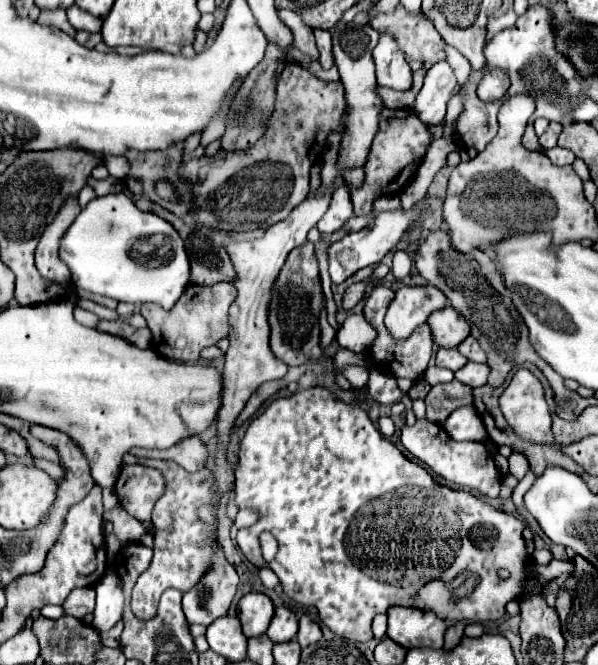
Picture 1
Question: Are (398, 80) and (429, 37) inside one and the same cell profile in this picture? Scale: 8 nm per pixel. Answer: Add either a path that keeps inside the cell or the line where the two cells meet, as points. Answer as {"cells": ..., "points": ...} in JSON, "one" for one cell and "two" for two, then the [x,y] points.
{"cells":"two","points":[[380,33],[387,33],[394,37],[394,39],[398,42],[400,49],[405,53],[406,59],[408,60],[408,63],[410,65]]}

